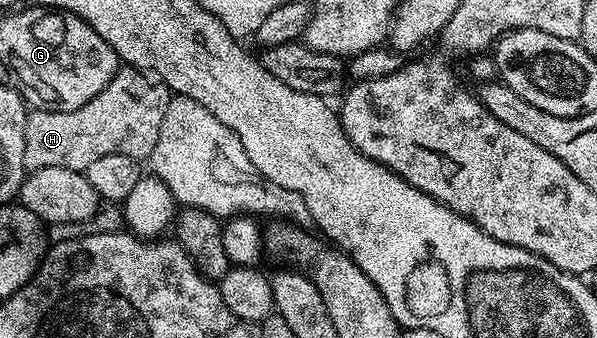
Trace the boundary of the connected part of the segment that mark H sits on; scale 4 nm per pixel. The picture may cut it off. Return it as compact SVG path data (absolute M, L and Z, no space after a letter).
M123 65L112 80L88 104L75 110L36 110L31 109L26 116L24 132L24 164L27 171L40 168L72 168L85 171L100 156L112 153L123 153L139 160L149 159L152 148L156 148L156 136L160 136L160 124L164 124L164 112L168 112L168 104L172 92L163 82L155 80L149 73L136 70L132 66Z

